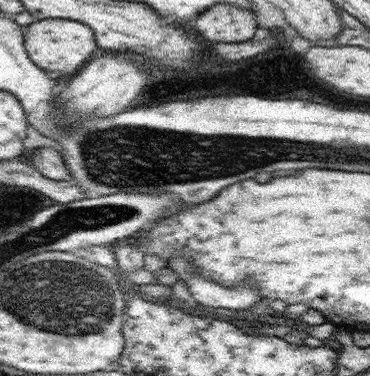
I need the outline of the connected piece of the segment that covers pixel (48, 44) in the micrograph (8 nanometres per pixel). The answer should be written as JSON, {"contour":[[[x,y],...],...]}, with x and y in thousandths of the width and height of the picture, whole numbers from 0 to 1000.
{"contour":[[[105,53],[89,59],[68,90],[68,122],[78,154],[95,173],[127,194],[151,202],[197,199],[219,186],[230,170],[251,154],[251,138],[262,133],[257,101],[241,69],[214,64],[203,53]]]}

